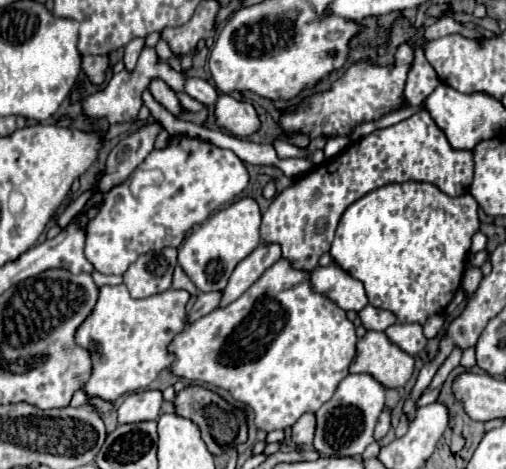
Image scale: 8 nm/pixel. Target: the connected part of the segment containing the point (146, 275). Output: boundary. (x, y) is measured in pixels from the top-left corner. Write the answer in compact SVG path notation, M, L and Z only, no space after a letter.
M176 249L150 251L140 255L124 273L124 283L134 299L150 297L172 287Z

